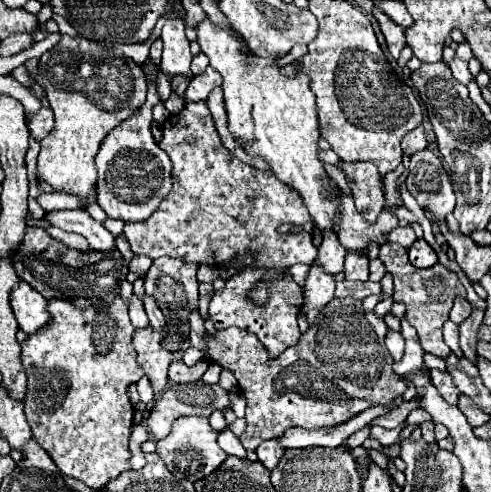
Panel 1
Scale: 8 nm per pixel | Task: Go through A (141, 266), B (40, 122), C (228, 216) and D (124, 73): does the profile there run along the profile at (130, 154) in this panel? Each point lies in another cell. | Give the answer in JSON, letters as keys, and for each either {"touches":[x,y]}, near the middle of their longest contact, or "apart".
{"A":"apart","B":"apart","C":{"touches":[167,195]},"D":{"touches":[110,132]}}

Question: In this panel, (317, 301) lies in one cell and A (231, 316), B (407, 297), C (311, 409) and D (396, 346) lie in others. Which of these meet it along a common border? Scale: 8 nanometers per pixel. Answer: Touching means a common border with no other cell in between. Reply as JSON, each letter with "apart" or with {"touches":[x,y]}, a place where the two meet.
{"A":{"touches":[302,299]},"B":"apart","C":{"touches":[327,303]},"D":"apart"}

